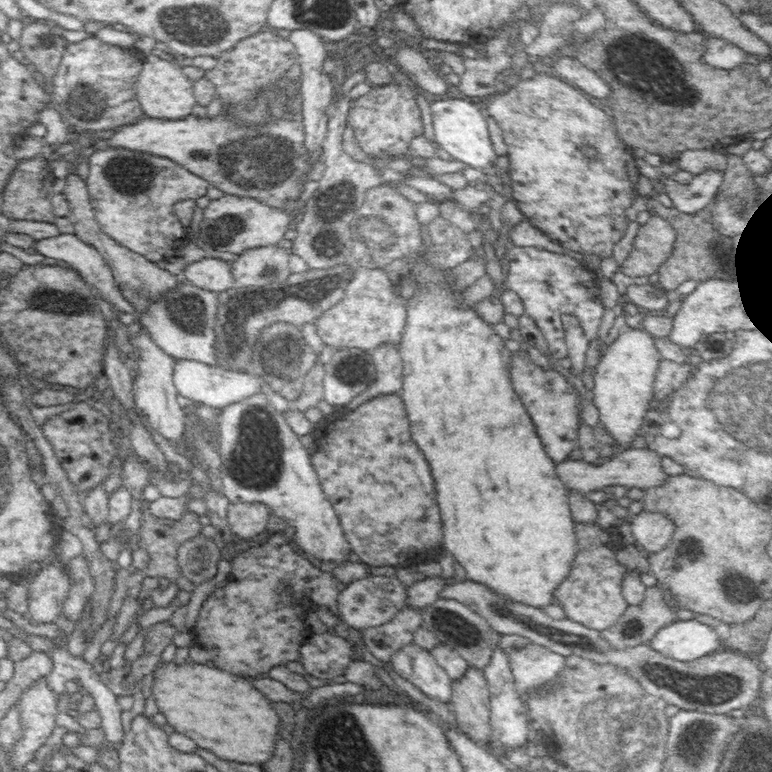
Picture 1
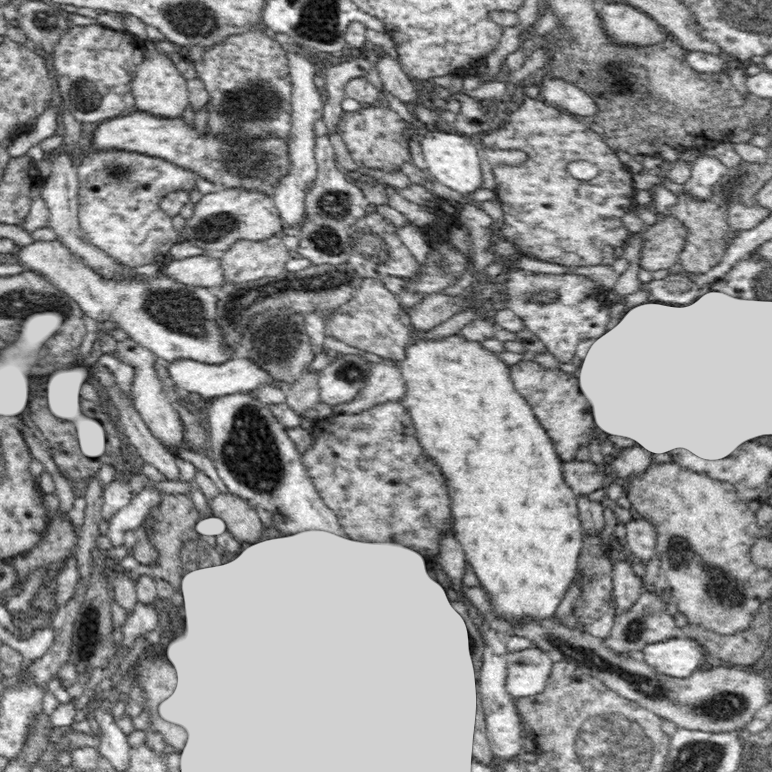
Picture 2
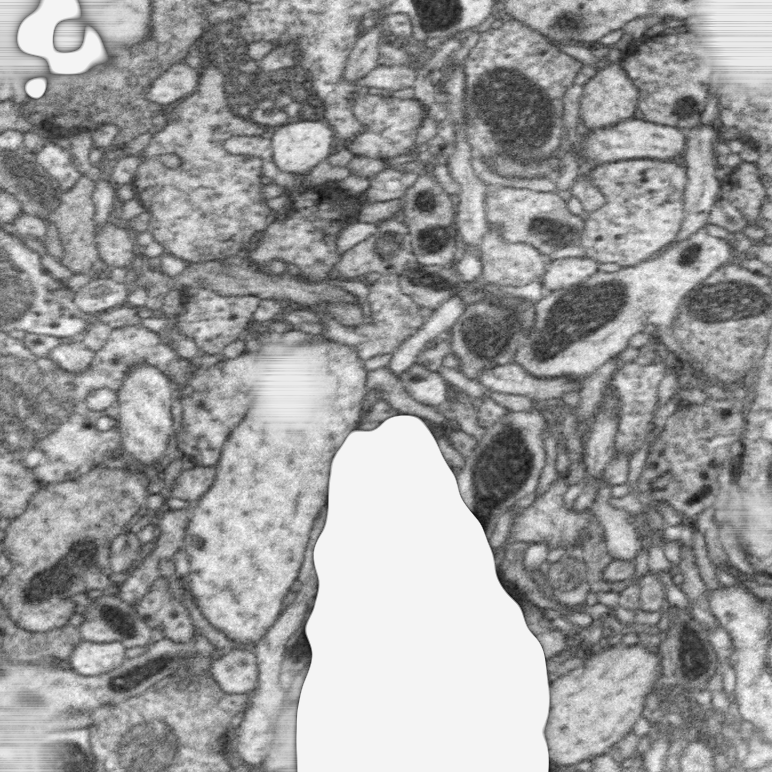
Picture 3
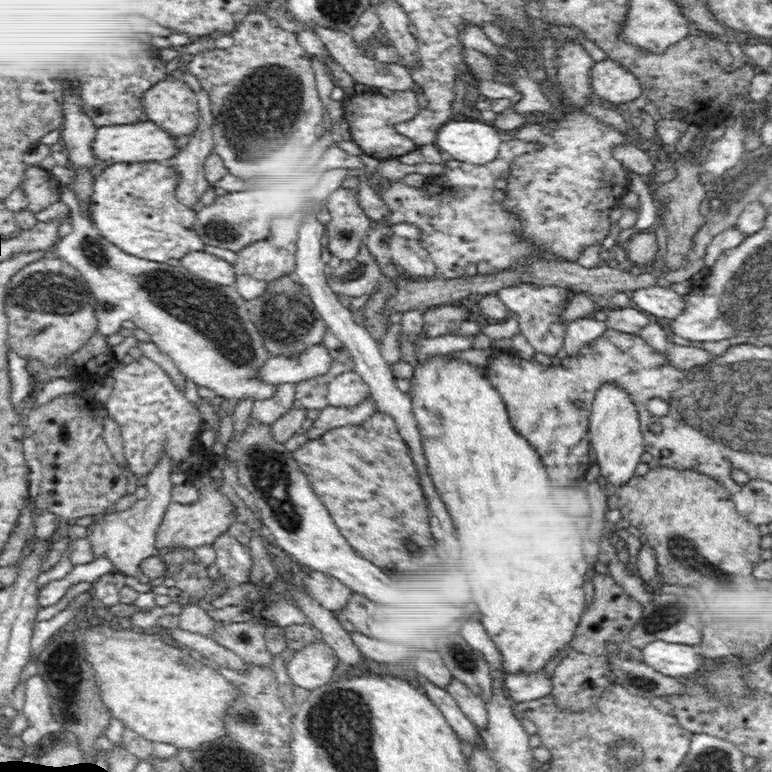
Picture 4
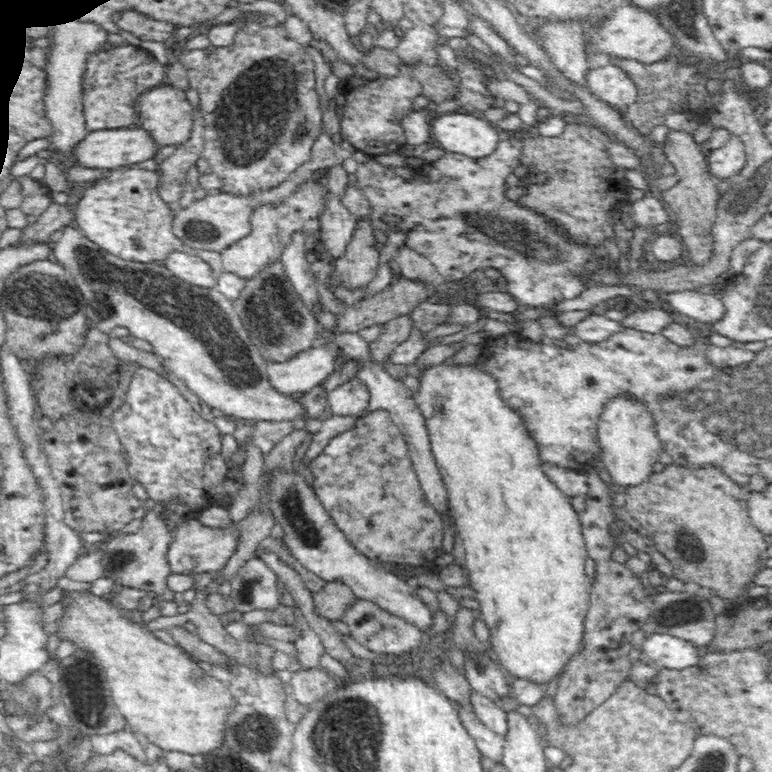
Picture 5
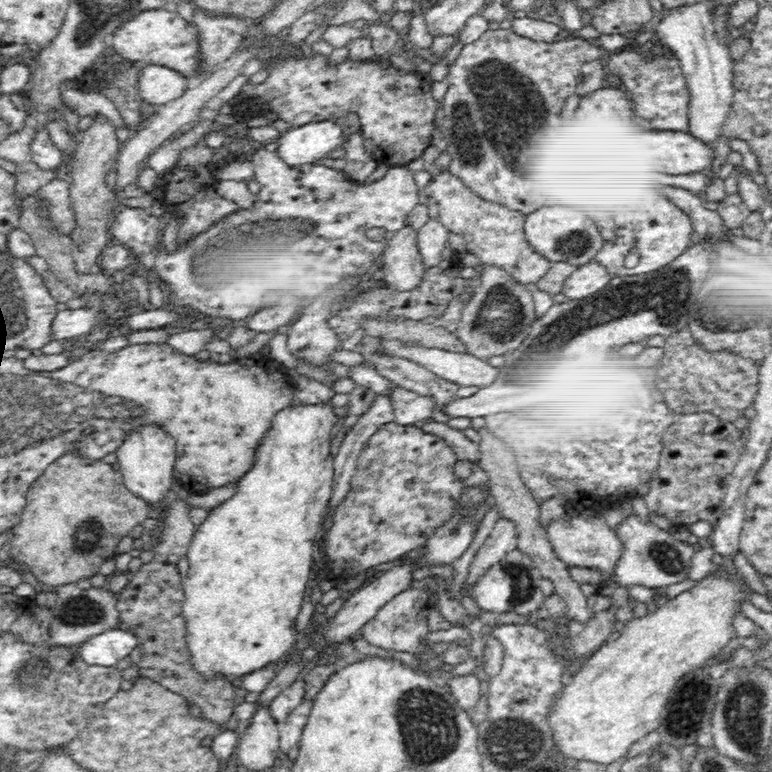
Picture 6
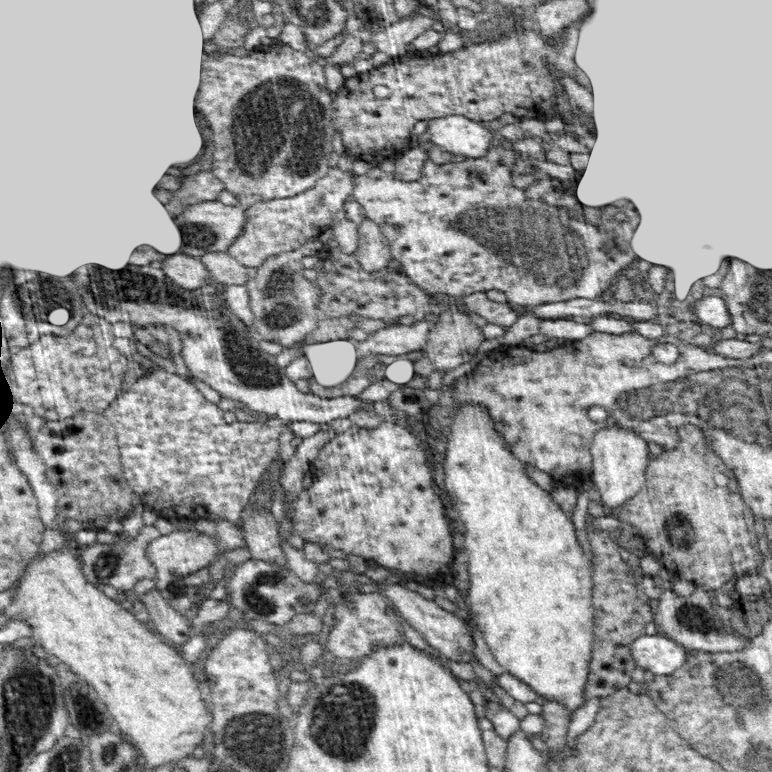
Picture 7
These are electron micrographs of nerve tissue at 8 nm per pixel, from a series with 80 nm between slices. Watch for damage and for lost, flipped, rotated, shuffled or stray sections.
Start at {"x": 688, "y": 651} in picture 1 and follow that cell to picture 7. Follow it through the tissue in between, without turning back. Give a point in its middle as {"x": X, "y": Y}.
{"x": 660, "y": 655}

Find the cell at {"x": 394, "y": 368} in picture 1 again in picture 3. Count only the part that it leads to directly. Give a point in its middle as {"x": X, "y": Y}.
{"x": 391, "y": 391}

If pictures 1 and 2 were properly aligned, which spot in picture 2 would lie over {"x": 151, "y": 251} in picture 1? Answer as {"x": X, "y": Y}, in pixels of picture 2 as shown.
{"x": 135, "y": 253}

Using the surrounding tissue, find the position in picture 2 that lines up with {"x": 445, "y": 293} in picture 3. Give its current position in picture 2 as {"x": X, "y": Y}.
{"x": 318, "y": 288}

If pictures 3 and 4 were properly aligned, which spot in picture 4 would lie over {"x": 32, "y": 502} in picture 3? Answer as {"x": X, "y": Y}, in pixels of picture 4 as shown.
{"x": 731, "y": 501}

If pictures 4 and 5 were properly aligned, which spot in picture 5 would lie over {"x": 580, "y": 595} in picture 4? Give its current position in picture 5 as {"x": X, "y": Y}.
{"x": 583, "y": 583}

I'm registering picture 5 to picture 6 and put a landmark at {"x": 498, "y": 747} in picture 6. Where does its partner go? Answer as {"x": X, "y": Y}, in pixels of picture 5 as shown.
{"x": 270, "y": 741}

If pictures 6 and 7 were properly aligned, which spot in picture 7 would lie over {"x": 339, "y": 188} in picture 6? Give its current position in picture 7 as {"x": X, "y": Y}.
{"x": 433, "y": 185}

